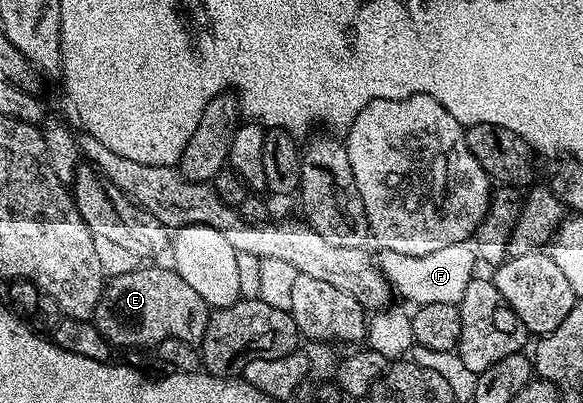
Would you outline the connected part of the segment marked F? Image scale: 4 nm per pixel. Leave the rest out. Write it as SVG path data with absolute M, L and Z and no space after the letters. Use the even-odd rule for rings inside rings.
M469 243L444 246L444 250L436 250L423 256L401 256L395 252L379 251L376 256L378 268L382 271L391 289L398 292L414 306L431 304L432 302L448 302L458 304L464 298L470 281L475 279L474 264L476 252Z

